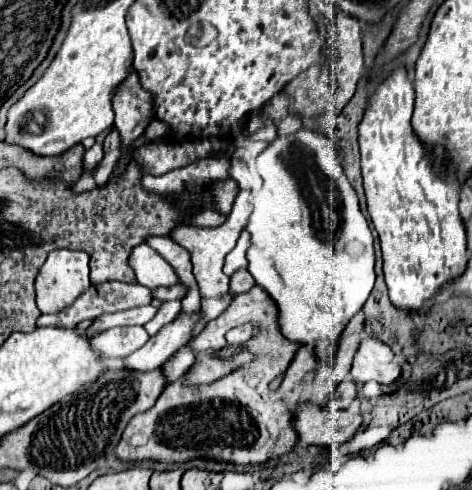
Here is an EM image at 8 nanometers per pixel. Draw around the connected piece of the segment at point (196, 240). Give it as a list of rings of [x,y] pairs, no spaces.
[[[240,191],[240,195],[234,201],[232,213],[226,217],[224,225],[218,225],[214,229],[202,229],[202,227],[178,227],[172,233],[172,239],[182,245],[184,249],[188,249],[190,257],[192,257],[192,265],[194,265],[194,277],[198,281],[200,287],[200,297],[208,299],[208,297],[224,297],[228,291],[228,275],[224,275],[222,267],[224,267],[224,257],[234,249],[242,227],[248,223],[250,217],[250,193],[248,191]]]

